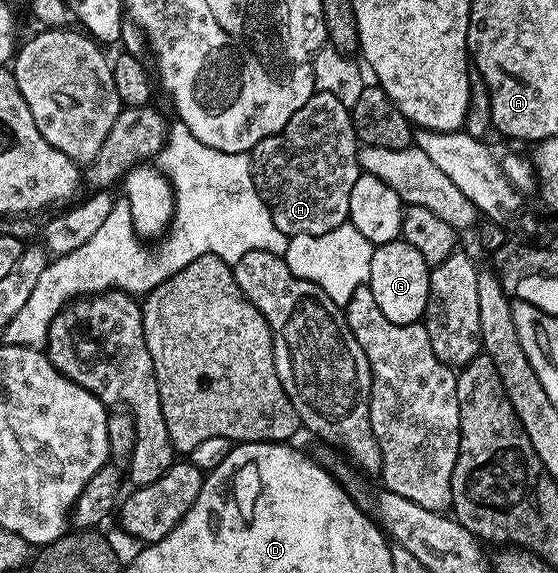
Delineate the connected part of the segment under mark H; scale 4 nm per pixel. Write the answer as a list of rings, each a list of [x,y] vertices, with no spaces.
[[[323,91],[313,93],[279,133],[267,136],[254,146],[249,154],[254,185],[282,234],[288,238],[301,234],[319,236],[348,222],[349,198],[361,172],[358,150],[359,140],[350,108],[343,105],[339,97]]]

